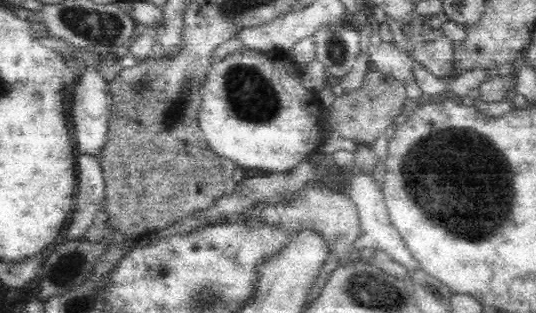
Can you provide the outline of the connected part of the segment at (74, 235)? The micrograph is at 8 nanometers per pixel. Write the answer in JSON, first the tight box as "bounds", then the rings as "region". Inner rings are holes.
{"bounds":[61,153,106,242],"region":[[[79,153],[77,160],[77,184],[75,205],[70,225],[61,235],[64,242],[82,240],[88,227],[92,227],[98,211],[106,207],[106,176],[95,157]],[[80,155],[80,157],[78,157]]]}

